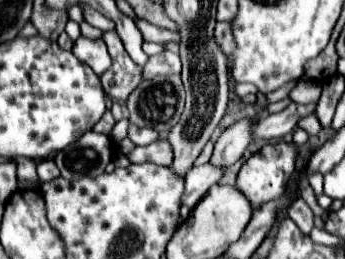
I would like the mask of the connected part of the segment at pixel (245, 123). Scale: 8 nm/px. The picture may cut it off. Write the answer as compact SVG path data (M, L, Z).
M241 120L219 136L209 164L215 164L217 168L225 170L233 166L237 160L241 160L249 144L251 144L251 120Z

